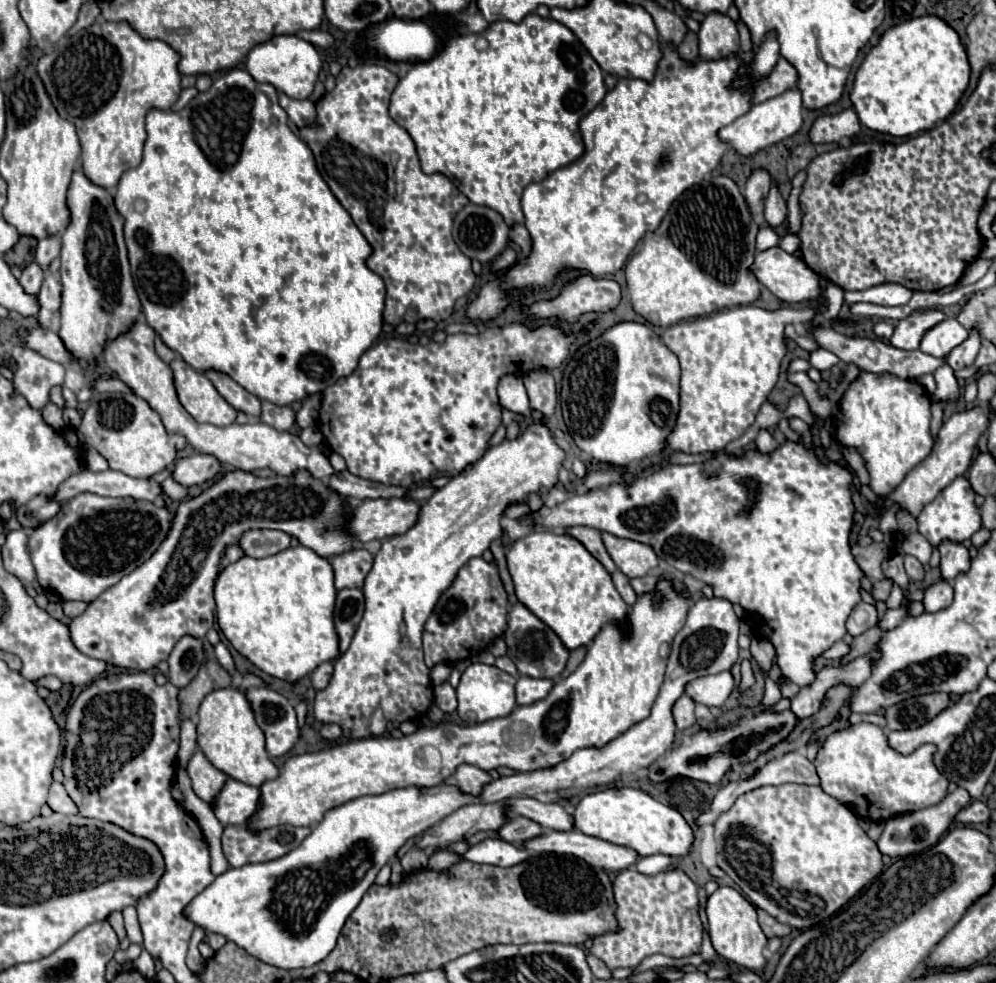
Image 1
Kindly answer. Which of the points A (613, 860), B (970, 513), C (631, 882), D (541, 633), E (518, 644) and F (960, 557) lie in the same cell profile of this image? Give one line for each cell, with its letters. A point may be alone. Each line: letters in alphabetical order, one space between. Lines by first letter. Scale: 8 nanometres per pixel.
A
B
C
D E
F

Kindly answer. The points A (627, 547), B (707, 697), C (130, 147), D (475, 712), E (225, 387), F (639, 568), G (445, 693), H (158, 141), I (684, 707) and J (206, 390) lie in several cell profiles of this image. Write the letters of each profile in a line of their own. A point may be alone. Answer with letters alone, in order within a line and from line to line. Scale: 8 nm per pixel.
A F
B
C
D
E
G
H
I
J

